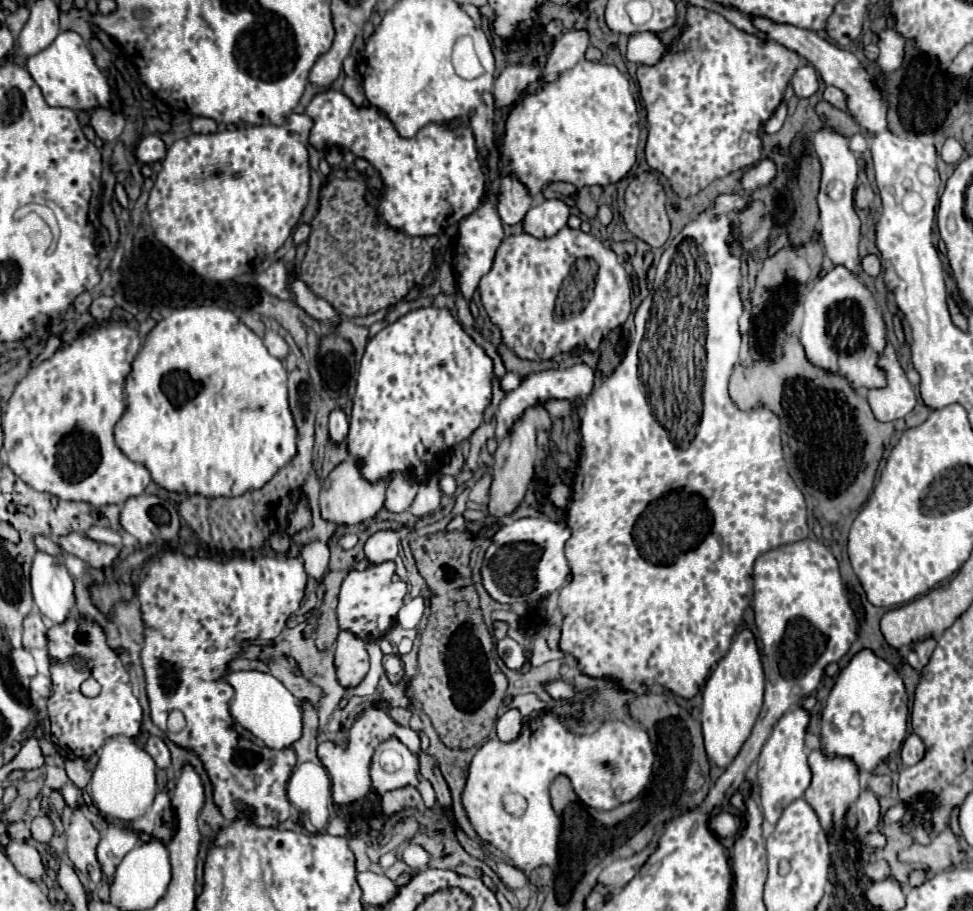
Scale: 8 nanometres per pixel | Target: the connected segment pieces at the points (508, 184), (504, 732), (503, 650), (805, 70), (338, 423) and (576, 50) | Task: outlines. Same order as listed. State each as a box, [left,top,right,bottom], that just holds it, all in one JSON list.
[[497,176,533,224],[497,708,523,742],[497,638,527,670],[791,64,819,98],[329,410,349,444],[541,30,589,84]]

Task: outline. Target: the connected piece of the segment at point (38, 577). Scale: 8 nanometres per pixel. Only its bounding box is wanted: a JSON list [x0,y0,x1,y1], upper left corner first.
[31,550,75,624]

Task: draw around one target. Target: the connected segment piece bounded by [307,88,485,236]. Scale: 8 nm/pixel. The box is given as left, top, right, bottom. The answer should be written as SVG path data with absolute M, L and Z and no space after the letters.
M325 90L307 106L313 118L313 138L309 144L323 152L327 146L349 148L355 156L369 160L381 174L387 192L379 204L379 216L393 228L409 236L431 236L449 224L461 222L483 198L483 170L477 158L473 132L465 126L449 130L429 124L413 138L401 138L393 124L377 108L355 108L341 90Z

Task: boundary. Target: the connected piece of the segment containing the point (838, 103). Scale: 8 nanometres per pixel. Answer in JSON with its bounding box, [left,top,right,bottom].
[823,86,847,112]

